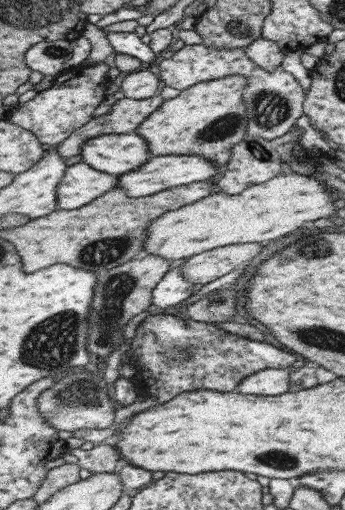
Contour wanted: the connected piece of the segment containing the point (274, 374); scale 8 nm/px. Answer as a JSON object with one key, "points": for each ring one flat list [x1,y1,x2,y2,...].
{"points":[[265,369,246,376,238,385,237,393,255,396,277,396,287,392,288,369]]}

